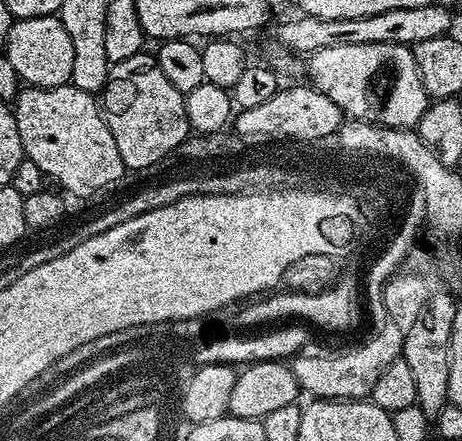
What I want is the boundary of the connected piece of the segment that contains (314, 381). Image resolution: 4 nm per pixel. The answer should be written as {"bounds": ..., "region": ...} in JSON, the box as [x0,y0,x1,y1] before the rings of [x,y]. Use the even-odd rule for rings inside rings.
{"bounds":[289,322,403,399],"region":[[[380,322],[379,332],[364,343],[343,351],[340,355],[307,355],[299,353],[290,360],[289,366],[300,388],[315,399],[361,399],[370,396],[377,377],[403,354],[403,331],[391,322]]]}

